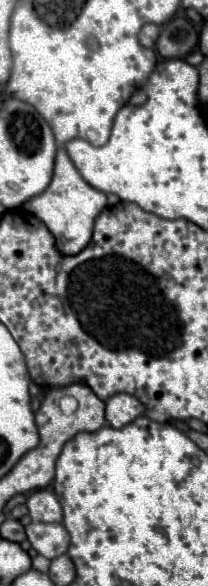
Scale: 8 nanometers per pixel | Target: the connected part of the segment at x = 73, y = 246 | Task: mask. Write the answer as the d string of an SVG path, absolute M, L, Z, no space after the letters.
M58 148L58 152L56 152L54 176L52 176L52 182L48 184L48 188L24 204L24 208L30 214L38 216L48 226L48 230L56 236L56 246L62 254L78 254L90 242L94 220L104 206L106 206L106 194L92 188L80 176L80 172L72 164L72 160L64 148Z

